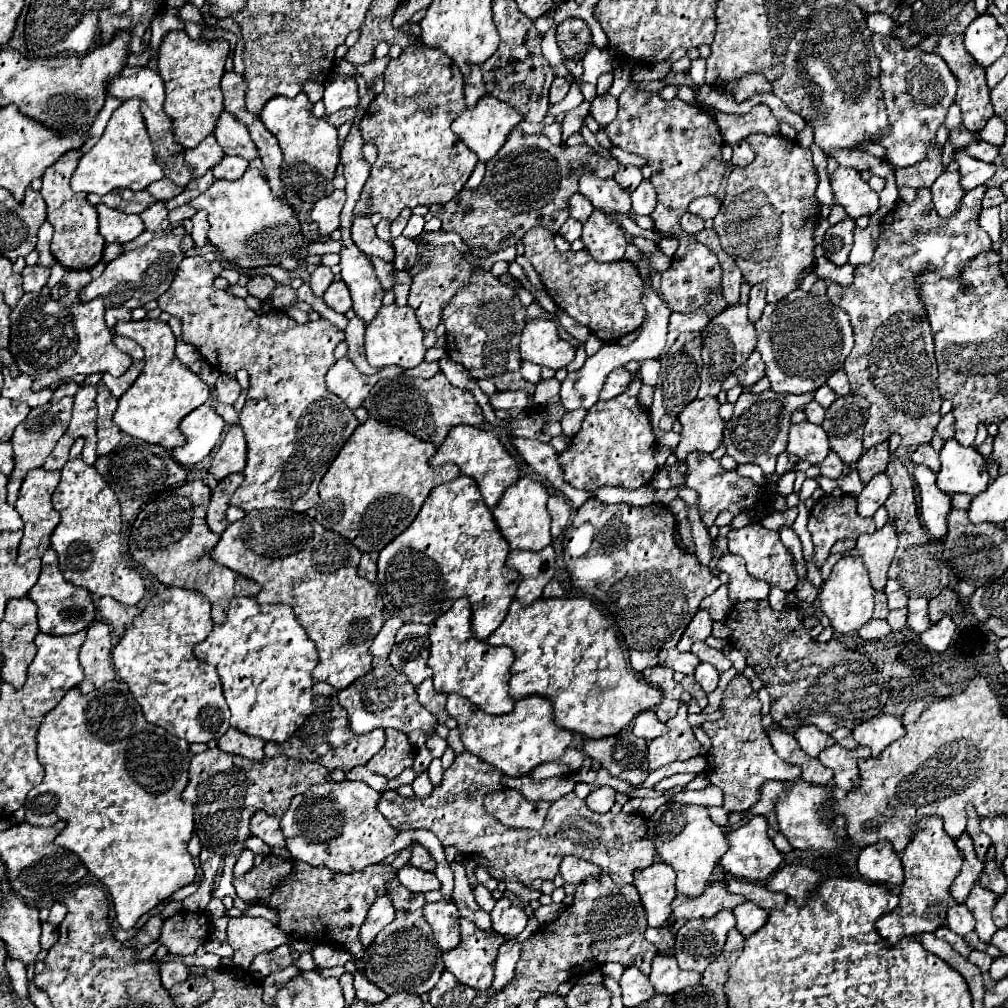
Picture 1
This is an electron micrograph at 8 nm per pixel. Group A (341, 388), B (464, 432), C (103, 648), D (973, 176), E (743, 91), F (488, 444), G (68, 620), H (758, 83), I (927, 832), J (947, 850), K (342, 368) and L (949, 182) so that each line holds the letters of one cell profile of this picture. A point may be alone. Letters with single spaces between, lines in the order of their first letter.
A K
B F
C
D
E H
G
I J
L

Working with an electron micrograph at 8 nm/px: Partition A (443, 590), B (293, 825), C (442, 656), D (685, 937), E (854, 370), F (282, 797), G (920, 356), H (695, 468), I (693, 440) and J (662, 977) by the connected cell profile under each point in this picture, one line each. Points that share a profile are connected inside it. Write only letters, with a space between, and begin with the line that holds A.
A
B
C
D
E G
F
H
I
J

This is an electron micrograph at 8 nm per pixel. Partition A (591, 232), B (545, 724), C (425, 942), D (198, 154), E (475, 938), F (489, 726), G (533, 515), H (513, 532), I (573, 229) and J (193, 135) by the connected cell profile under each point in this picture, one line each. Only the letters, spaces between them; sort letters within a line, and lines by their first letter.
A
B F
C
D
E
G H
I
J

